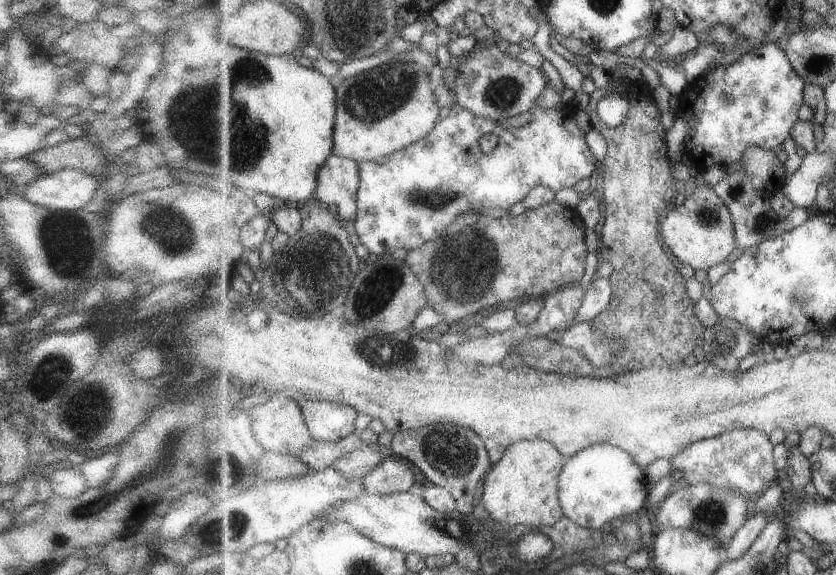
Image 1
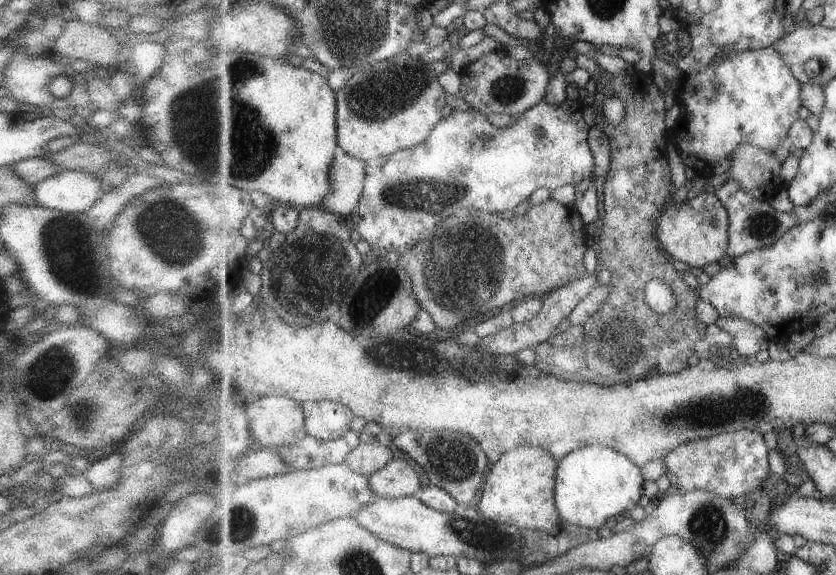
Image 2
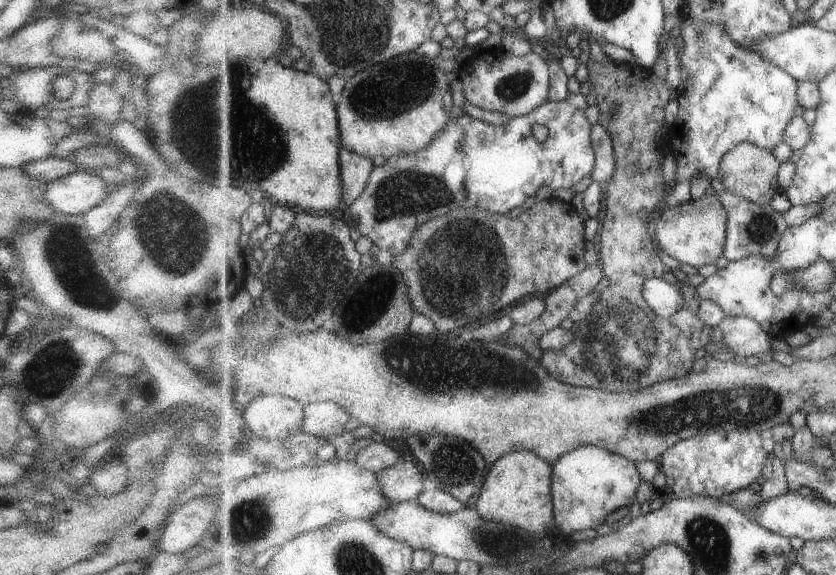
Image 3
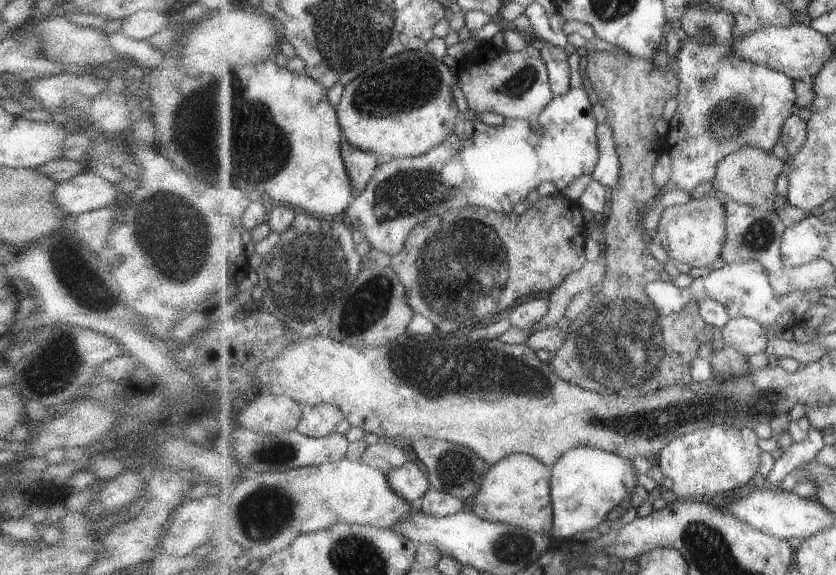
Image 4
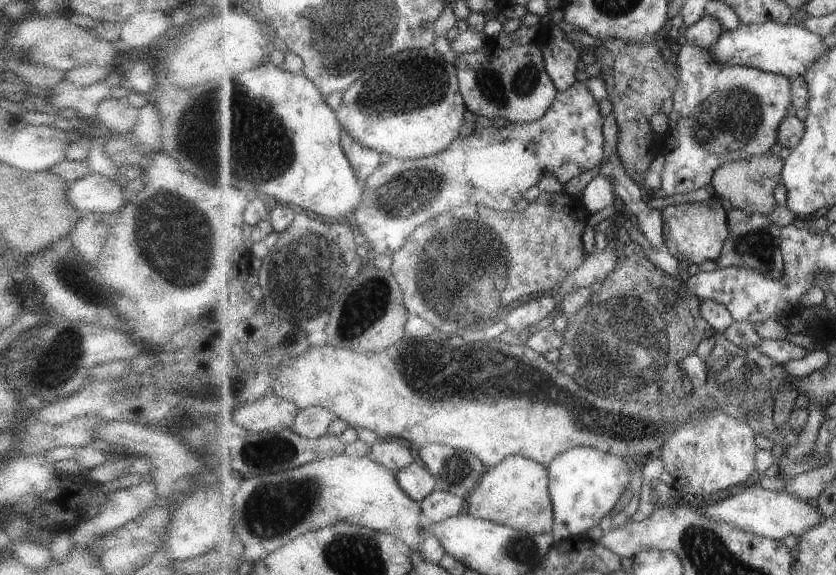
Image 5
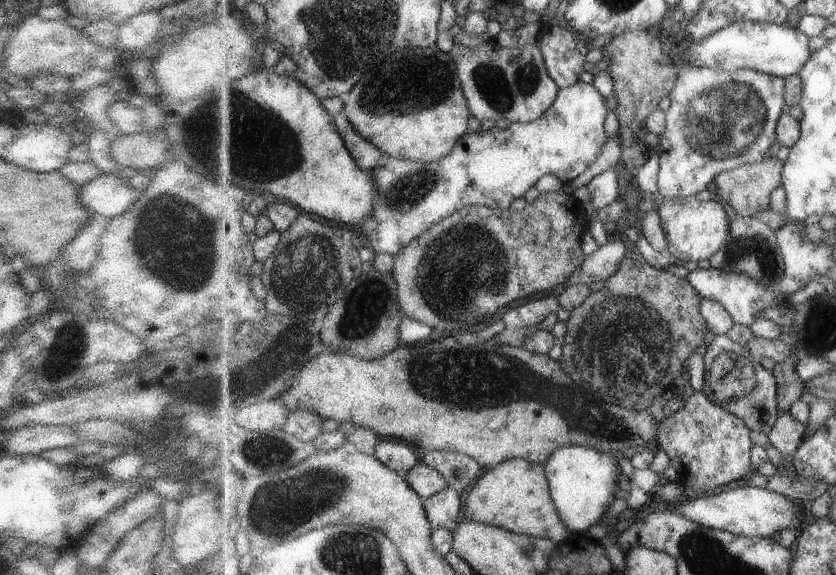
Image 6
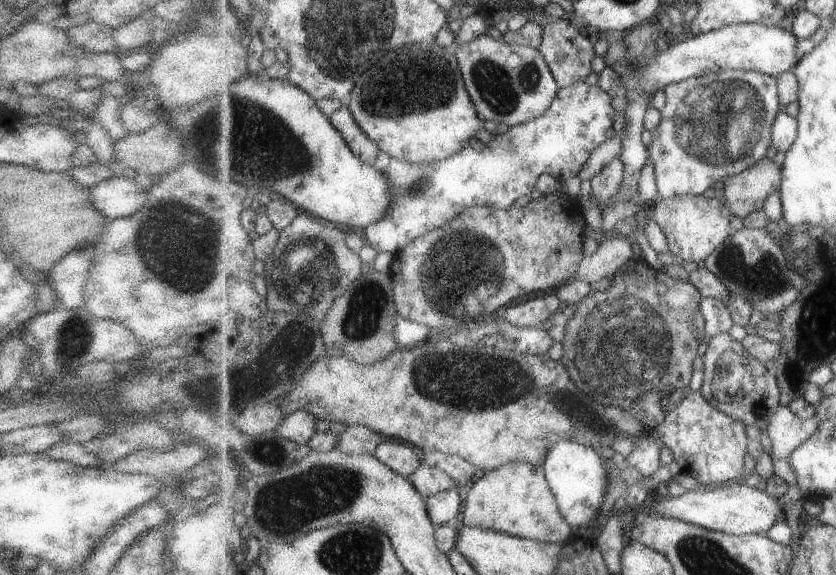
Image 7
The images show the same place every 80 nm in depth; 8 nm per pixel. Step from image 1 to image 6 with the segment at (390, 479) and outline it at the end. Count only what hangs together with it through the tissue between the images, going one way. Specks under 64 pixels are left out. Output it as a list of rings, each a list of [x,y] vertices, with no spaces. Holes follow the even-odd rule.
[[[417,463],[403,478],[417,493],[417,496],[420,496],[425,501],[440,490],[447,488],[448,483],[438,470],[431,468],[425,463]]]

